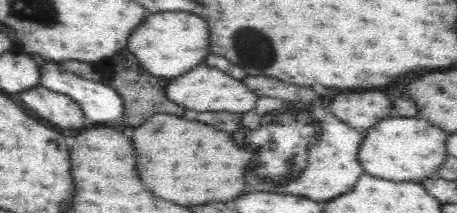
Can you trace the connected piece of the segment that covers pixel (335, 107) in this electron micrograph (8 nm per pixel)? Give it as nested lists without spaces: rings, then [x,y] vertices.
[[[380,91],[339,93],[330,99],[329,112],[342,123],[347,123],[362,136],[383,117],[390,116],[390,100]]]

